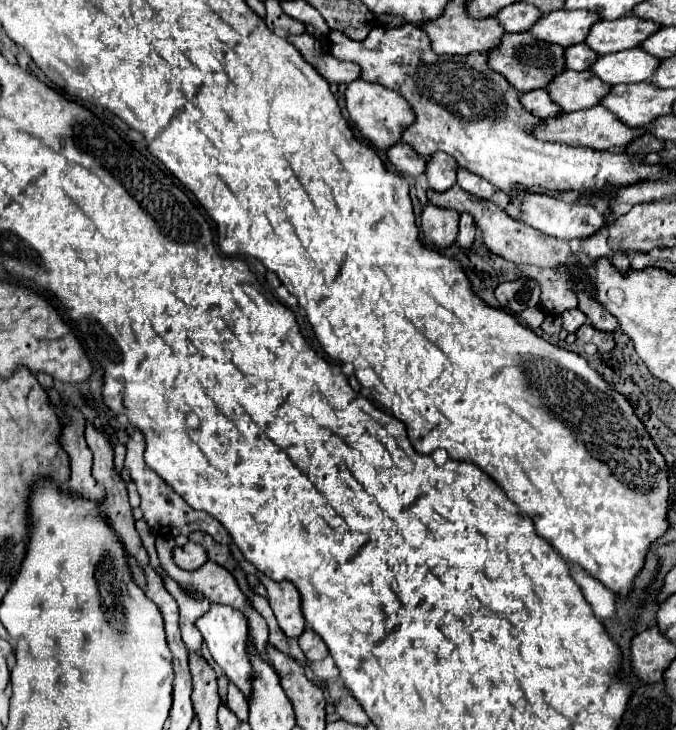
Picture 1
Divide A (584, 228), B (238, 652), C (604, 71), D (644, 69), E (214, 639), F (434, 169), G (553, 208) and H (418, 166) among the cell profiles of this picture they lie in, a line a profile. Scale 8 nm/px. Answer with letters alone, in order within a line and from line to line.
A G
B E
C D
F
H

